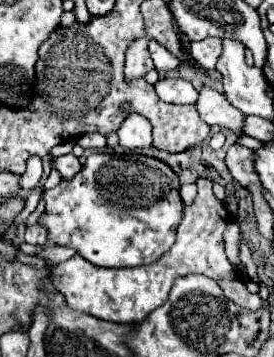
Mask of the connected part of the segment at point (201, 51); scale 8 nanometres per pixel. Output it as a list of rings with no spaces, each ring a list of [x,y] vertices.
[[[203,39],[199,43],[191,43],[191,57],[203,69],[215,69],[217,59],[221,57],[221,39]]]

